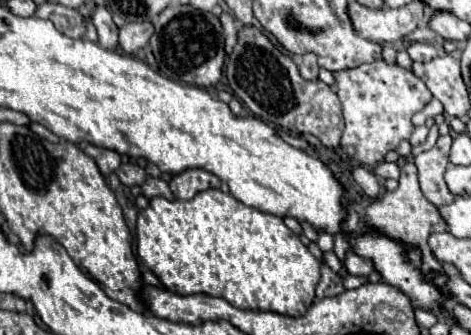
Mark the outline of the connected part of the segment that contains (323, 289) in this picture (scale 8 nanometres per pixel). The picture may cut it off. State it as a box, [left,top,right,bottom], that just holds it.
[316,265,344,299]

